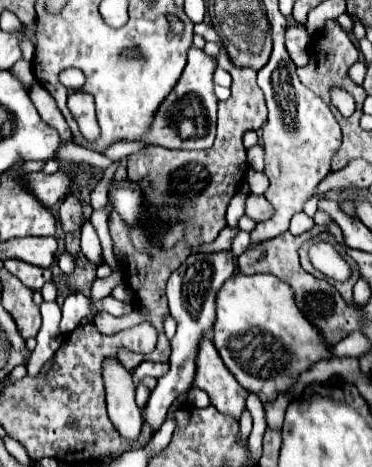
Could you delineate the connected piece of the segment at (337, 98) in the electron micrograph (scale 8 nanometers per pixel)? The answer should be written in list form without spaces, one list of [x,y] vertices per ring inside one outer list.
[[[330,87],[330,99],[332,99],[332,105],[334,105],[344,117],[350,117],[350,115],[354,113],[354,97],[352,97],[346,89]]]

